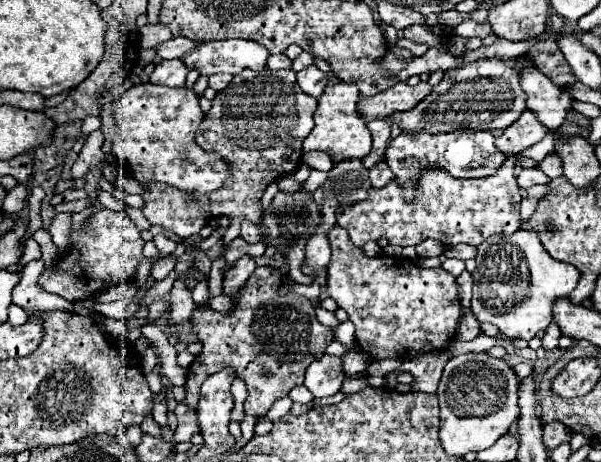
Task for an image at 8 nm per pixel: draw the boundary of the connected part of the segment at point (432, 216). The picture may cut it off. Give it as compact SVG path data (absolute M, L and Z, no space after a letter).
M547 134L535 146L515 154L503 162L503 166L491 178L451 178L445 170L427 168L419 174L419 182L413 184L415 198L407 202L399 184L391 180L383 188L369 188L367 200L355 202L351 206L341 206L337 210L337 224L349 232L349 238L355 246L363 246L369 240L385 238L389 244L415 246L425 238L433 238L445 246L457 246L461 242L479 246L491 234L513 234L521 226L519 218L519 186L513 176L513 166L517 158L530 156L540 162L553 150L553 134Z

